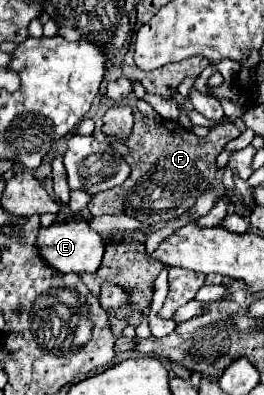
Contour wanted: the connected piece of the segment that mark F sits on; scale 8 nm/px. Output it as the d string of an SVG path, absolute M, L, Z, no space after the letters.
M137 114L133 132L123 142L129 148L129 156L125 160L131 166L131 174L121 186L95 194L89 204L89 212L93 216L127 214L145 224L185 214L213 184L217 176L215 158L223 152L223 146L237 136L239 128L235 124L221 124L205 138L199 138L191 130L181 128L179 122L171 122L161 116L147 118Z

